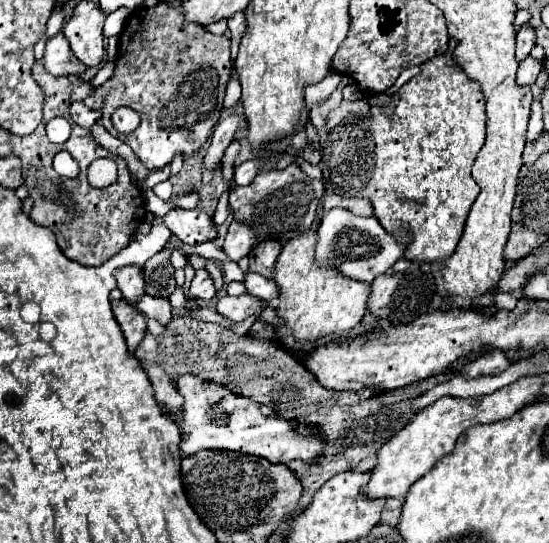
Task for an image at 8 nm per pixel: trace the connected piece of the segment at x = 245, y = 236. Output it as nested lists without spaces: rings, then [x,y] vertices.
[[[232,221],[228,235],[224,239],[224,247],[222,251],[232,259],[232,261],[240,261],[244,255],[248,255],[252,251],[252,247],[256,245],[258,237],[254,235],[254,231],[250,231],[250,223],[242,223],[242,221]]]

